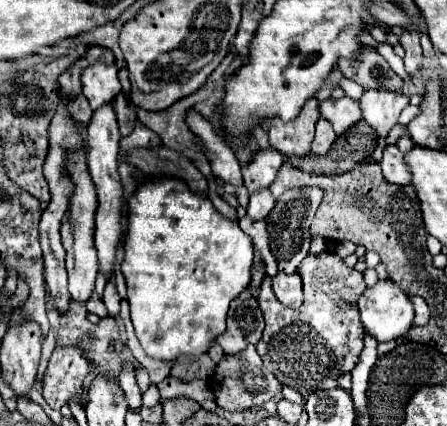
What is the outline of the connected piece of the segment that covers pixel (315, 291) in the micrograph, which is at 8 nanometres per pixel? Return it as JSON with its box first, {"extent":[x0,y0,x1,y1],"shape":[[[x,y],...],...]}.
{"extent":[257,252,367,398],"shape":[[[329,252],[307,256],[297,272],[303,278],[305,292],[305,300],[299,310],[285,308],[281,302],[277,302],[271,288],[271,276],[265,276],[259,290],[259,306],[267,326],[261,342],[257,344],[257,352],[267,370],[273,372],[281,384],[307,398],[317,390],[337,388],[337,378],[357,366],[365,338],[357,298],[367,286],[363,274],[359,274],[355,268],[347,268],[337,254]]]}

